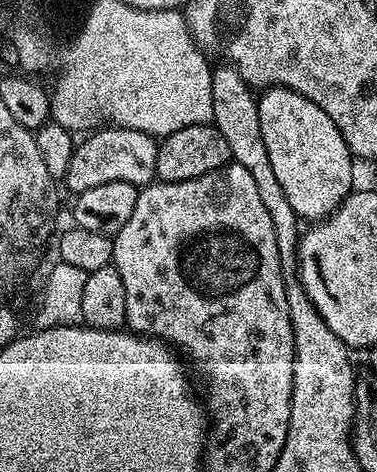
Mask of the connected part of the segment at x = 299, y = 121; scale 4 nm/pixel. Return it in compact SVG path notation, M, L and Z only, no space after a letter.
M269 88L258 97L259 117L261 118L261 138L265 138L265 150L269 154L269 162L273 165L273 175L277 182L281 182L281 190L285 190L285 198L289 198L289 206L304 221L322 222L335 212L346 196L350 196L353 191L355 176L351 173L351 163L353 157L341 130L309 98L305 98L299 92L294 92L288 88Z

